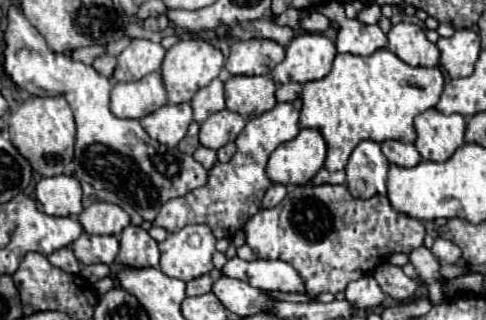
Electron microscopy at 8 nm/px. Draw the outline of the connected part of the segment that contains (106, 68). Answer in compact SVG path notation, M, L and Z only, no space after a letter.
M101 55L93 61L93 69L97 73L101 73L103 77L111 79L113 77L113 71L115 71L115 57L109 57L109 55Z

